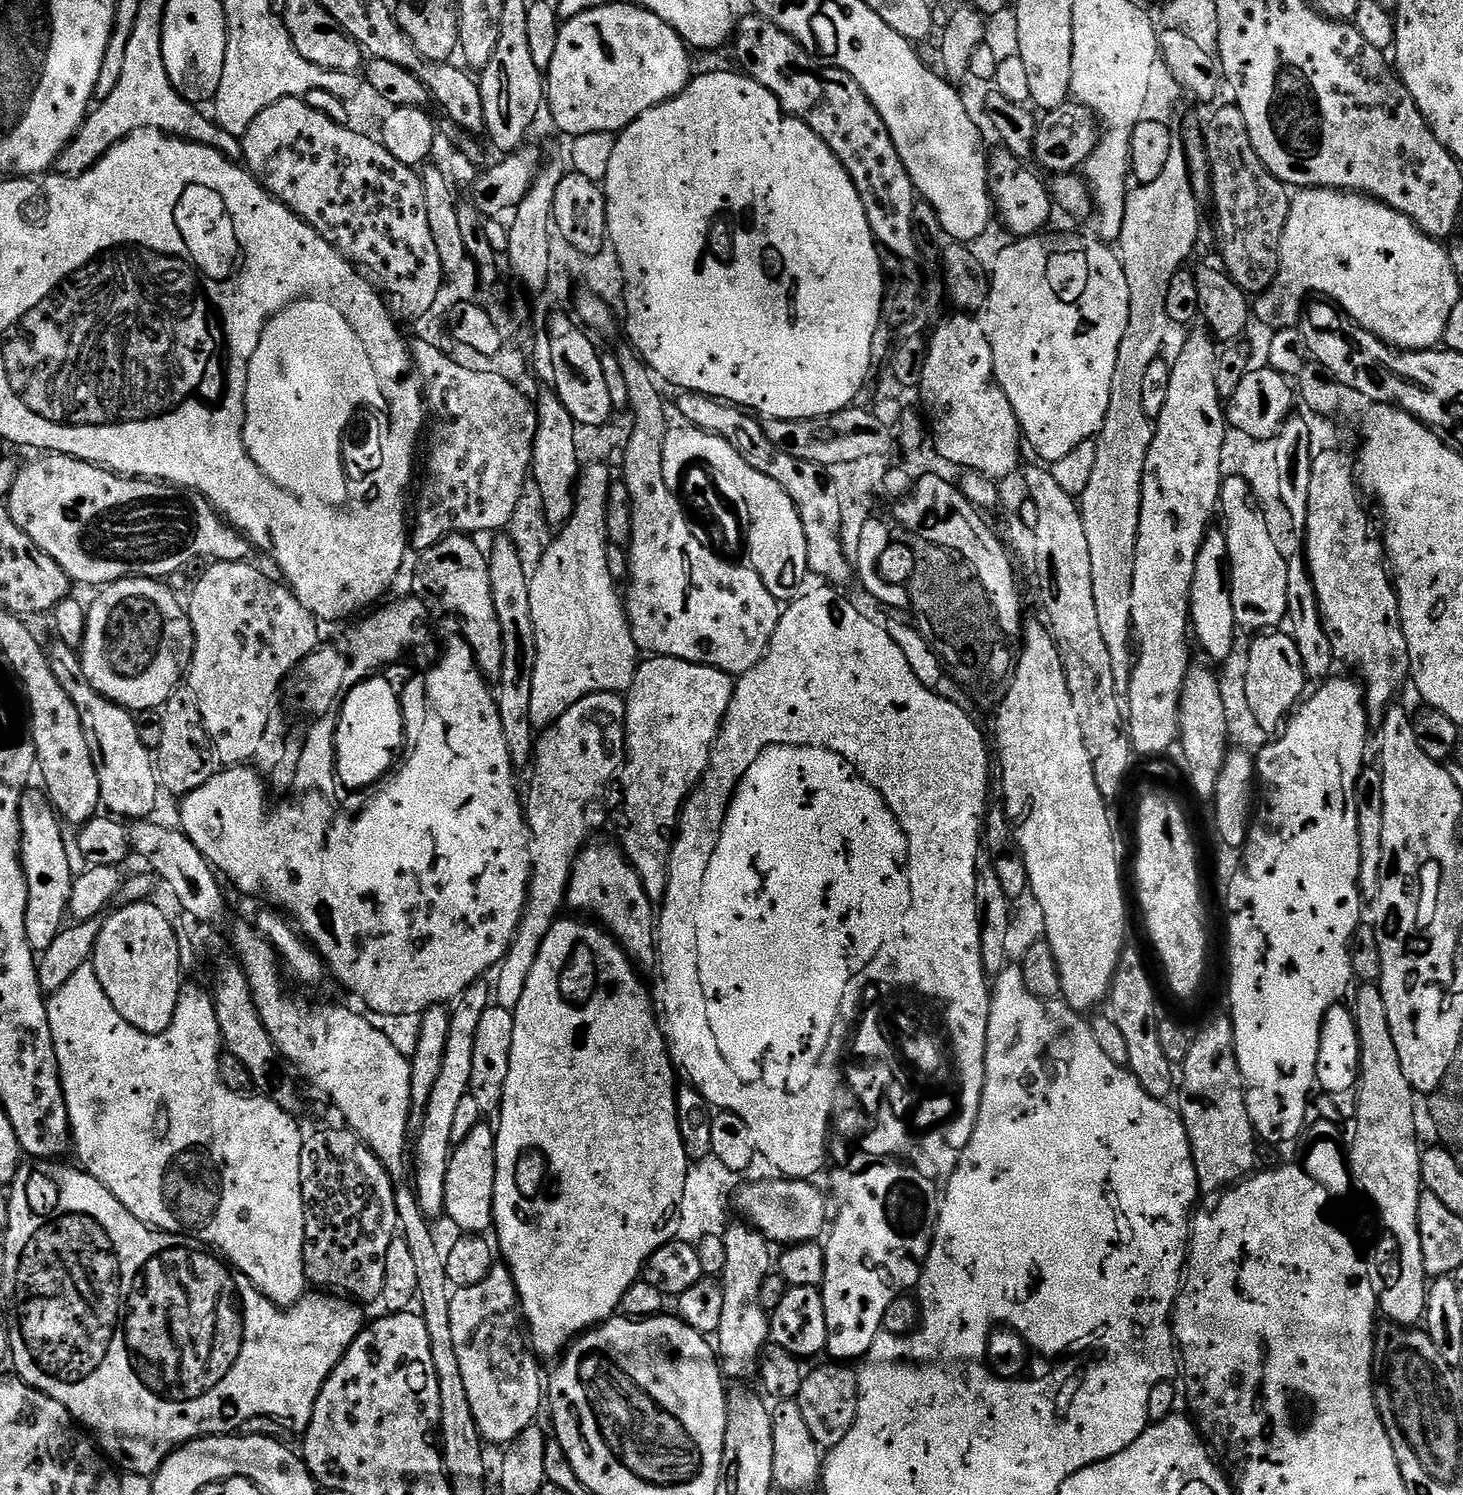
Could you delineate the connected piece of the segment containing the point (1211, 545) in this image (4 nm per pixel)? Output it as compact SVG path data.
M1209 530L1198 550L1198 562L1194 562L1194 582L1190 601L1190 624L1194 636L1216 660L1224 660L1232 652L1232 643L1238 635L1234 607L1231 601L1231 578L1227 554L1227 542L1223 531Z

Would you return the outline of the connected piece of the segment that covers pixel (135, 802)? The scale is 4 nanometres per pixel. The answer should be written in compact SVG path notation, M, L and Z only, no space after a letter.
M56 638L52 645L47 645L46 651L54 678L58 678L58 684L62 690L66 690L70 702L74 702L80 715L82 730L86 734L86 742L92 751L98 774L101 805L105 809L108 807L107 811L113 817L128 822L151 817L156 808L156 799L162 796L162 789L153 753L143 745L140 737L137 717L127 708L118 706L94 690L94 686L84 676L77 649L66 646L66 642Z

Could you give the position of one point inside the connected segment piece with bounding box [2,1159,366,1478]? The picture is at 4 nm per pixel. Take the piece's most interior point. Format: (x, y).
(151, 1341)

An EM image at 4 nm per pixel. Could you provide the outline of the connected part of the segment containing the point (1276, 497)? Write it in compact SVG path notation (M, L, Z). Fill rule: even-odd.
M1229 427L1226 438L1222 444L1222 459L1220 465L1221 475L1239 476L1241 475L1250 486L1258 498L1264 510L1267 529L1273 543L1275 543L1279 553L1285 560L1290 560L1298 554L1302 548L1301 535L1294 533L1290 512L1286 510L1282 498L1280 498L1280 471L1276 468L1276 456L1273 443L1267 440L1251 438L1250 434L1243 433L1234 427Z

